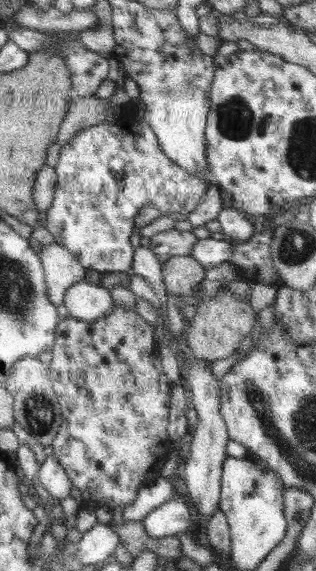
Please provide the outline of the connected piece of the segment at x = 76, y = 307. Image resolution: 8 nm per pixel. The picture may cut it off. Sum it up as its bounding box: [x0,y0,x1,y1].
[63,280,117,322]

